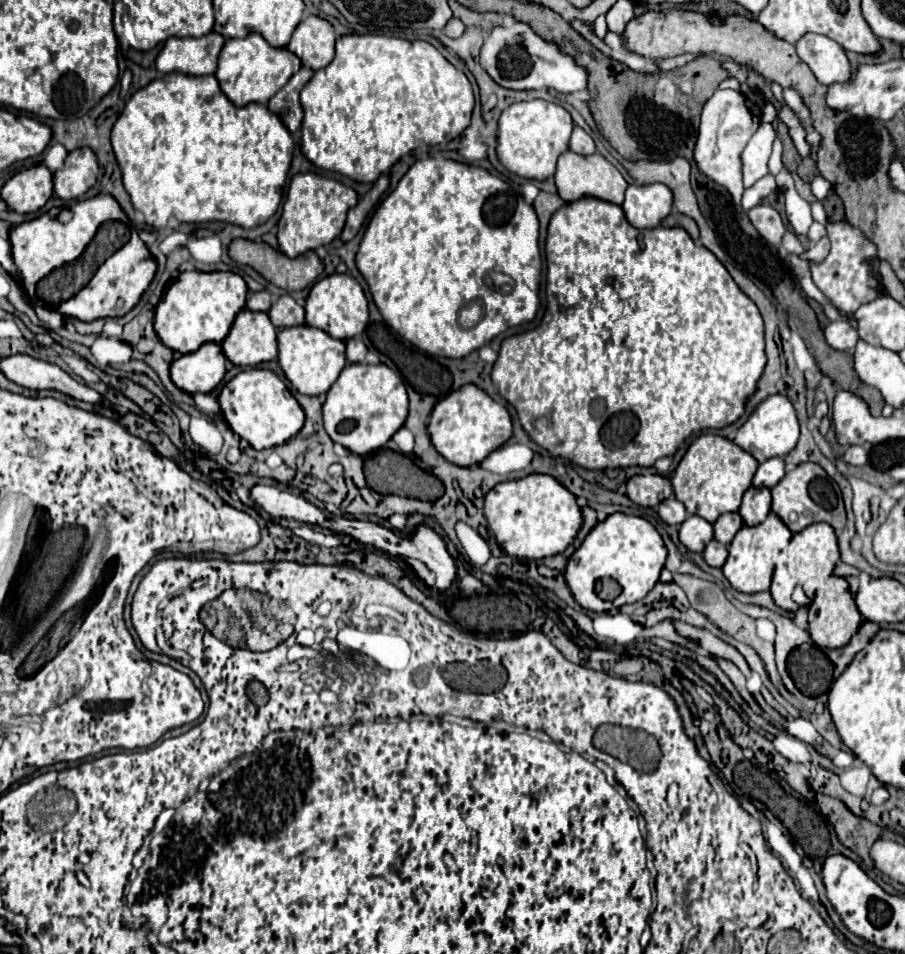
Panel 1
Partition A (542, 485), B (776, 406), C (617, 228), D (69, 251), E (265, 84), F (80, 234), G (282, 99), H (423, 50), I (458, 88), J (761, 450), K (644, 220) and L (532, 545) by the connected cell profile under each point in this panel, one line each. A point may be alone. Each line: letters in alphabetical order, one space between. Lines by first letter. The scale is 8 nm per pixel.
A L
B J
C
D F
E
G
H I
K

